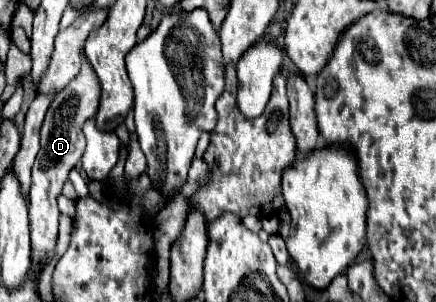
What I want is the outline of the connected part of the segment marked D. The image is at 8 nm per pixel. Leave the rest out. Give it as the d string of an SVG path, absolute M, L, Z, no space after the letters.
M82 57L80 73L58 97L54 97L52 105L48 107L46 119L42 123L40 151L32 167L32 187L30 187L30 239L32 239L30 271L36 277L36 281L42 277L46 267L56 257L58 217L60 217L60 211L56 207L56 197L60 195L62 185L68 179L68 171L76 167L76 163L82 159L84 153L82 125L92 115L96 115L98 99L100 99L100 85L96 81L96 73L92 73L92 65L88 65L88 57Z

